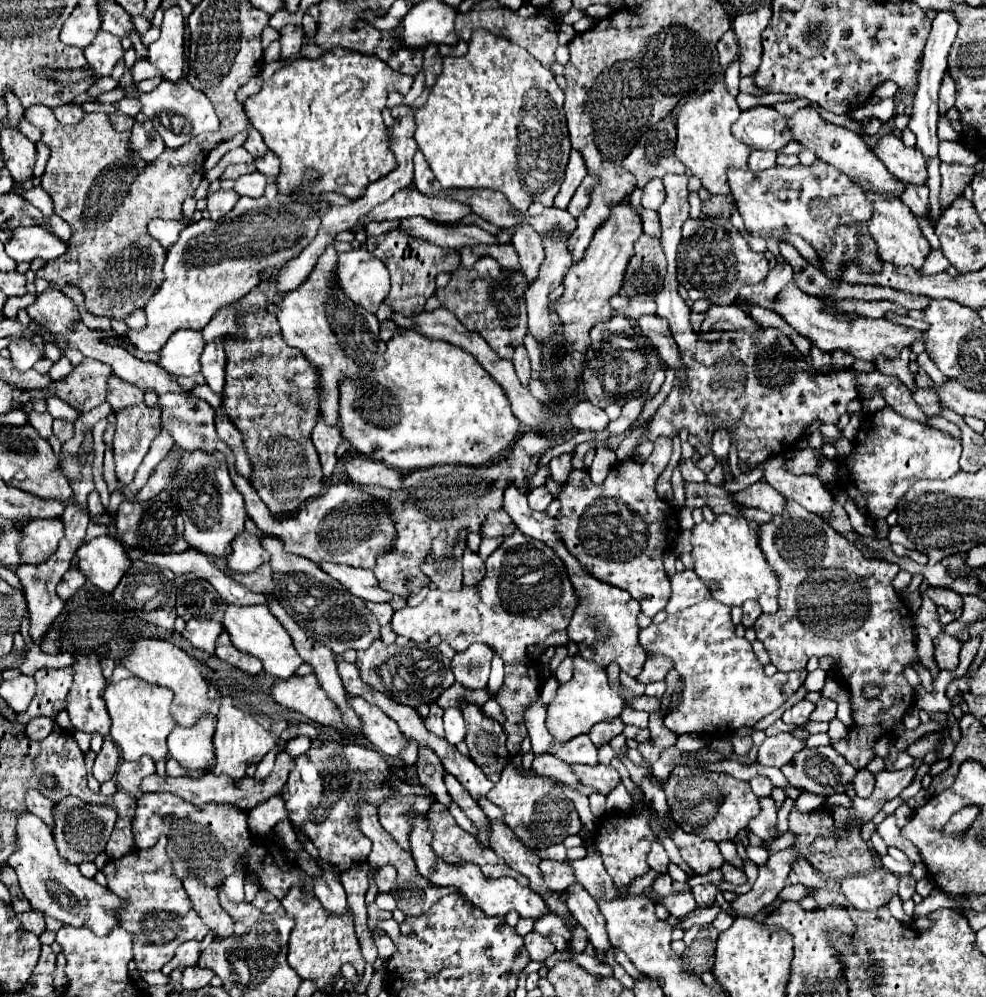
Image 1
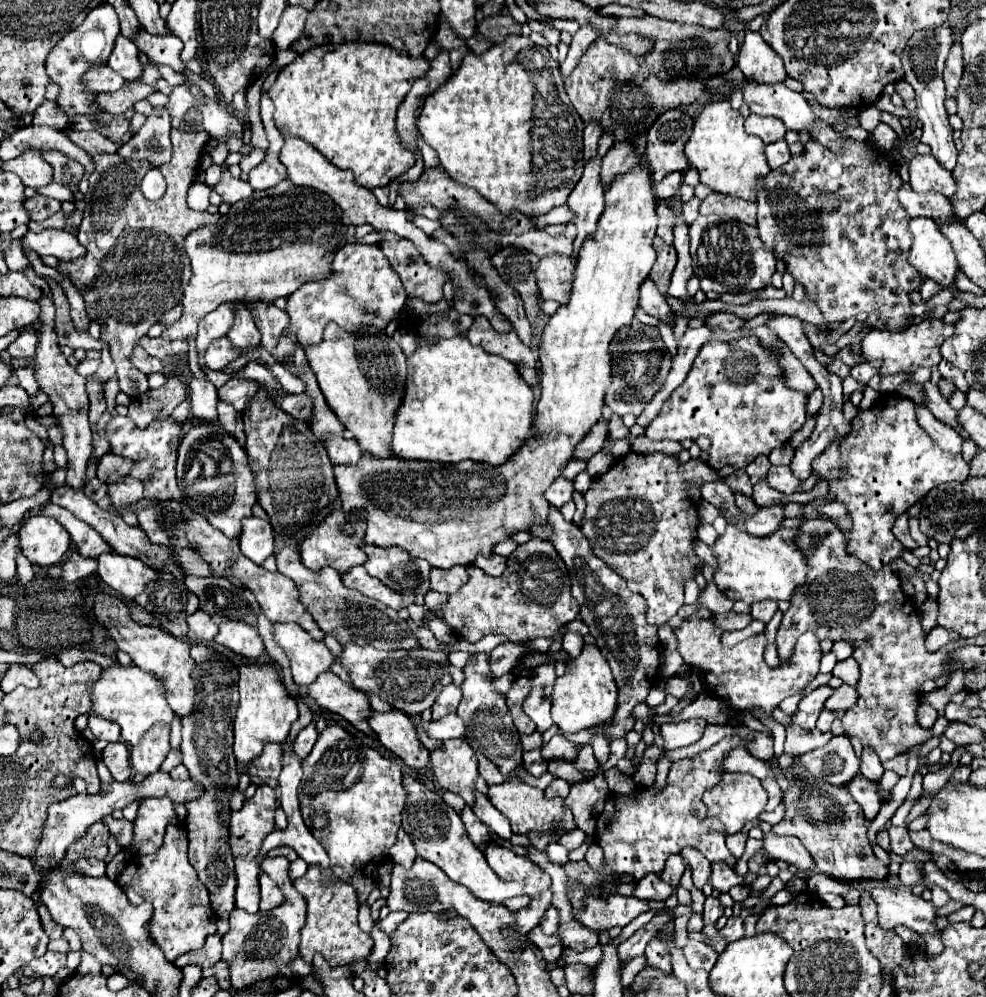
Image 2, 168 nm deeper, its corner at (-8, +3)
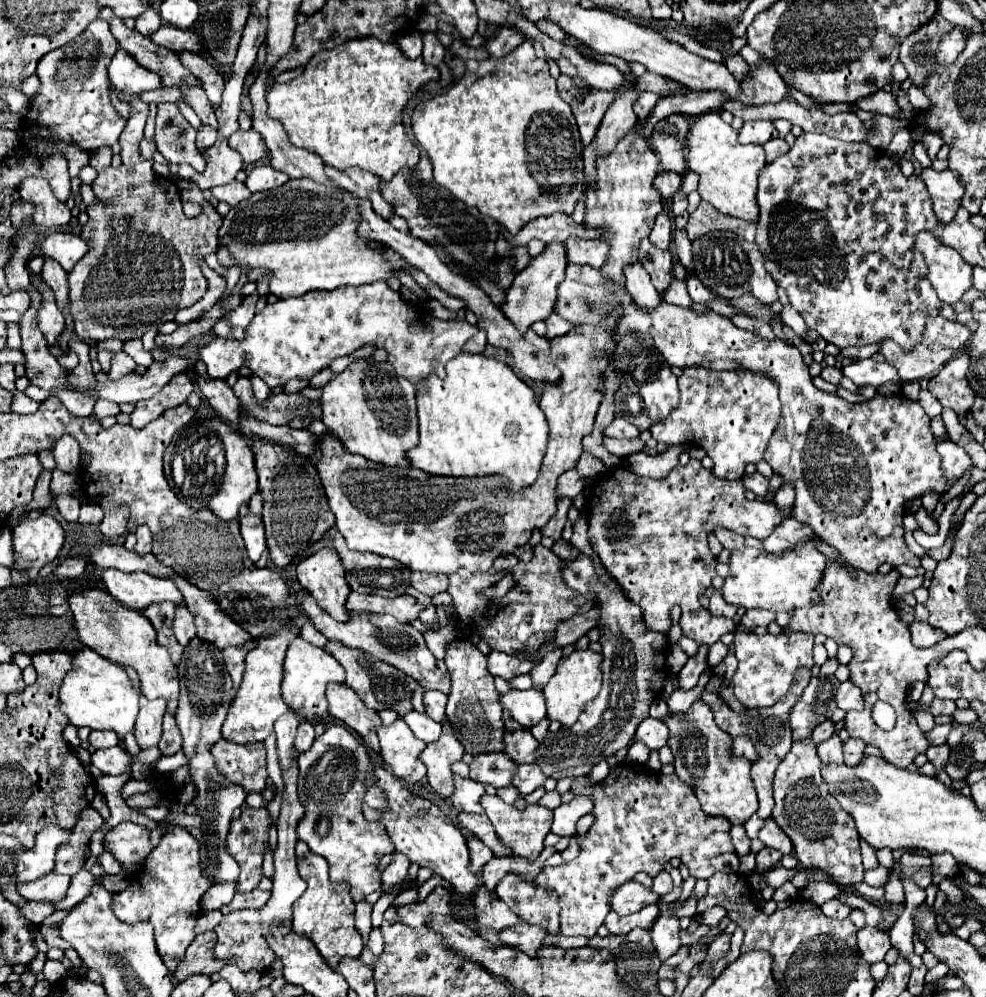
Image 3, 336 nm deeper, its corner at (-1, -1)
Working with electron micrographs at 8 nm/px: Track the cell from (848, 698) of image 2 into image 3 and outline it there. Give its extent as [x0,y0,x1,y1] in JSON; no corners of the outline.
[836,680,864,710]

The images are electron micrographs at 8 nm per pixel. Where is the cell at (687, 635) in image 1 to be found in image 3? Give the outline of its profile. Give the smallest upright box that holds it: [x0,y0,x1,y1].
[734,632,814,708]

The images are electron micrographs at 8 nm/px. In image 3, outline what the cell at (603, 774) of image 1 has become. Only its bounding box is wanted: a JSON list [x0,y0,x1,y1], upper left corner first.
[512,764,546,794]

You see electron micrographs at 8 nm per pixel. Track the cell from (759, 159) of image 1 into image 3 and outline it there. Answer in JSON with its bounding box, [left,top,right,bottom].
[764,138,790,162]

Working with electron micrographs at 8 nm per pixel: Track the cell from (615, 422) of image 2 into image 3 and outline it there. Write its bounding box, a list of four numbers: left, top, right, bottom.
[604,438,644,456]

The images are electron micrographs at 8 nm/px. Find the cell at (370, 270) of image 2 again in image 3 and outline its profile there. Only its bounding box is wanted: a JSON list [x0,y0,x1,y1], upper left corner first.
[170,282,478,388]

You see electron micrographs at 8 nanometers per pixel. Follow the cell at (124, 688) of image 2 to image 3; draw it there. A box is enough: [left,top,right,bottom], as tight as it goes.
[60,646,140,738]

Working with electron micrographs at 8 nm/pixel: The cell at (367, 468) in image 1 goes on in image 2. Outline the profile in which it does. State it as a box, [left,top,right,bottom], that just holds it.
[325,436,365,466]

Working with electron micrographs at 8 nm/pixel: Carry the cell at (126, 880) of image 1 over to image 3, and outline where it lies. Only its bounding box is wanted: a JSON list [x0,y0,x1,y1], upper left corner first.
[112,826,212,974]

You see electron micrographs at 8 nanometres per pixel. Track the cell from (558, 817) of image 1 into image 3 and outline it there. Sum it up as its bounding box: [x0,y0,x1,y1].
[482,794,552,862]

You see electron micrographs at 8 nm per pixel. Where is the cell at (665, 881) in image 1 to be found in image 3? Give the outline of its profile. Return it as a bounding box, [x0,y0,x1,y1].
[610,880,658,916]

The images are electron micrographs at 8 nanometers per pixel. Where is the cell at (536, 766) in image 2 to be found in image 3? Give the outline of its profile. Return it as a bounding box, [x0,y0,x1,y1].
[470,752,516,788]

